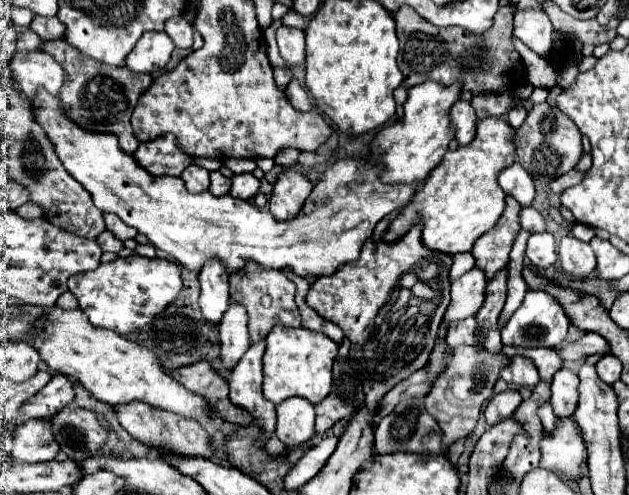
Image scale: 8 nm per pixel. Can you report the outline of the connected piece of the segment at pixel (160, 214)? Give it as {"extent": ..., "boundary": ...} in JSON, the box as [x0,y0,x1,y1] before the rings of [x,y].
{"extent":[32,87,414,277],"boundary":[[[42,87],[32,99],[32,111],[34,111],[36,123],[46,131],[46,137],[54,145],[58,159],[62,161],[66,171],[92,195],[94,205],[100,211],[116,213],[126,225],[146,235],[154,247],[162,249],[164,253],[174,257],[178,263],[182,263],[190,271],[200,271],[206,259],[218,257],[222,259],[222,263],[226,263],[230,273],[240,271],[244,267],[244,261],[252,259],[266,269],[290,267],[298,275],[312,275],[312,277],[330,275],[340,265],[356,261],[362,245],[372,237],[376,223],[388,213],[392,213],[394,209],[406,207],[414,195],[414,183],[412,185],[382,183],[378,177],[380,167],[374,165],[370,159],[362,159],[362,161],[360,159],[340,159],[314,185],[298,219],[292,219],[292,223],[280,223],[266,209],[258,209],[244,199],[234,199],[232,195],[214,197],[208,191],[190,195],[180,177],[168,177],[168,175],[156,177],[148,173],[134,161],[132,153],[122,151],[118,137],[114,133],[96,133],[96,131],[88,131],[76,125],[62,111],[62,103],[58,101],[58,95],[52,95]]]}

